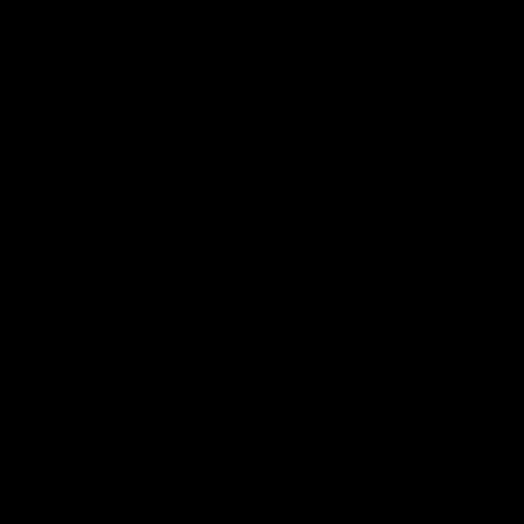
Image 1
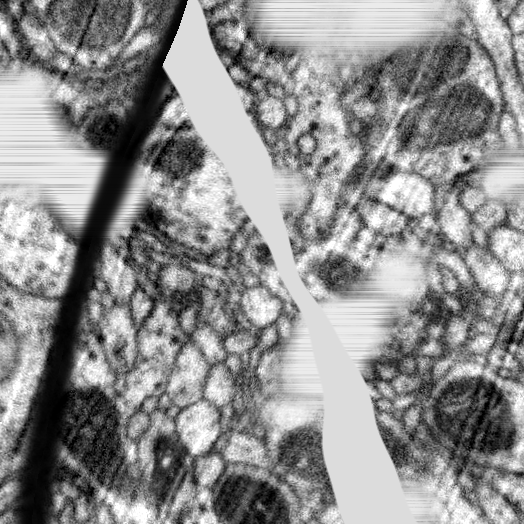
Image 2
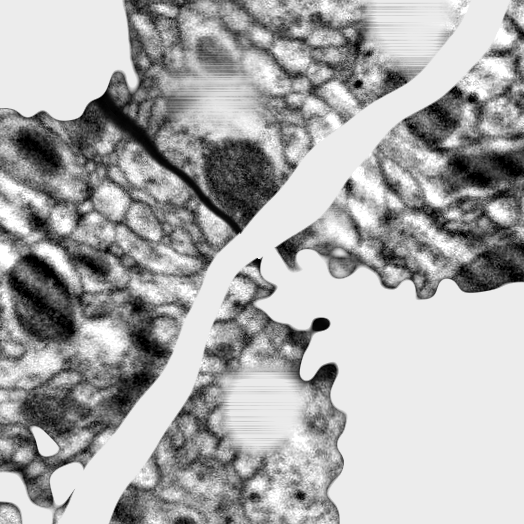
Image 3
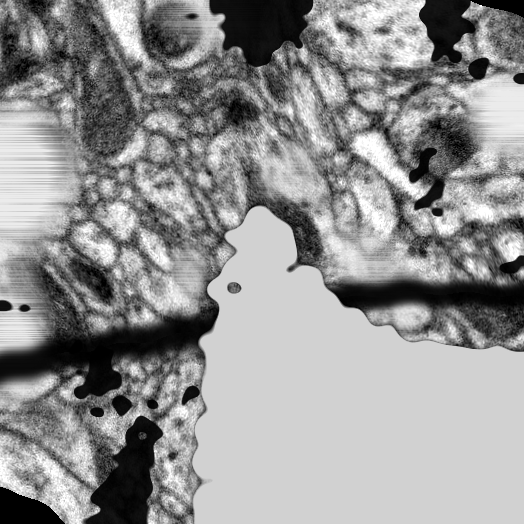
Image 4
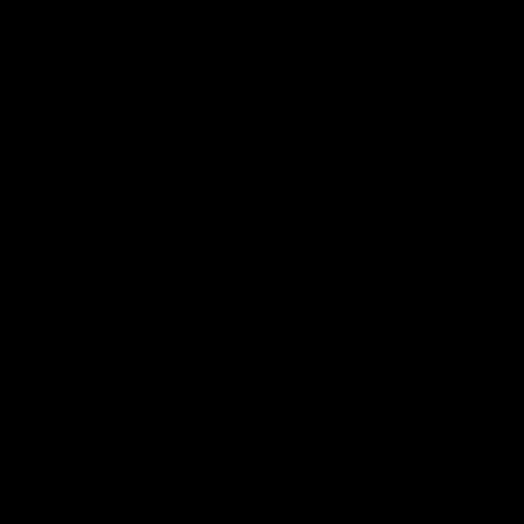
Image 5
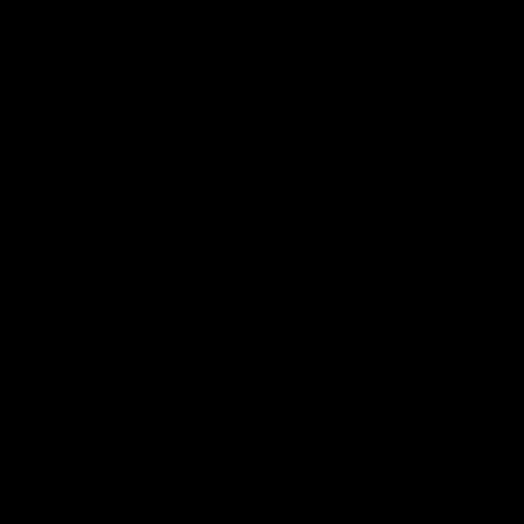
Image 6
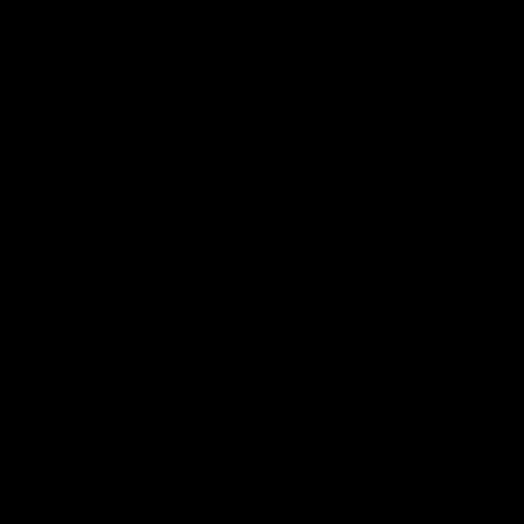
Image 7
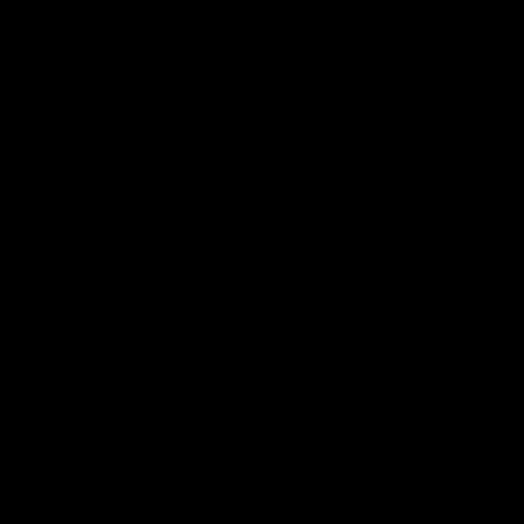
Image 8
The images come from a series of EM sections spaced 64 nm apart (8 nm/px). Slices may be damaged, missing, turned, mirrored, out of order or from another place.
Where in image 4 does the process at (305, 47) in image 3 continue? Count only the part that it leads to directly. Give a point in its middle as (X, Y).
(332, 89)

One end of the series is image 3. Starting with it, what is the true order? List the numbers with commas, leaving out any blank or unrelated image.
3, 4, 2

